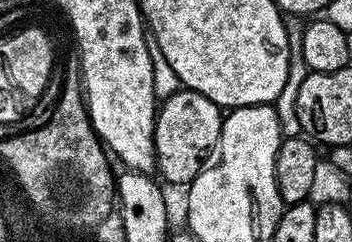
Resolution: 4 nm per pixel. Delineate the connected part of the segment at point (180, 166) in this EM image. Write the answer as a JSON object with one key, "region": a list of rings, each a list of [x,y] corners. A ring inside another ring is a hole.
{"region":[[[180,90],[167,97],[158,107],[153,131],[153,145],[157,155],[156,171],[166,185],[188,185],[206,167],[209,151],[218,147],[221,138],[222,109],[198,92]]]}

